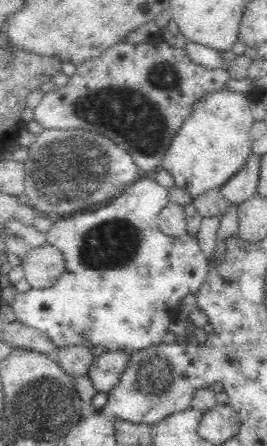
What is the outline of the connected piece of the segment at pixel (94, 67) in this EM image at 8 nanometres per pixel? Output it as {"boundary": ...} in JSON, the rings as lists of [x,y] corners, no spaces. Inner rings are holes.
{"boundary":[[[151,40],[141,44],[122,41],[109,47],[100,56],[76,65],[75,73],[64,87],[55,87],[53,91],[44,93],[40,104],[34,108],[34,119],[44,129],[89,130],[104,135],[121,146],[141,171],[153,175],[161,168],[161,161],[171,145],[173,135],[192,114],[193,105],[211,91],[226,89],[229,79],[227,70],[197,65],[185,48],[166,43],[156,44]]]}

